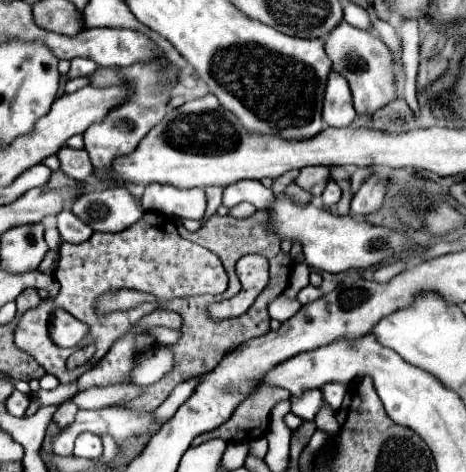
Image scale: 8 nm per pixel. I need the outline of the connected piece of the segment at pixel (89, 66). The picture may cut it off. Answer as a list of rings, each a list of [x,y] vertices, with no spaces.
[[[75,57],[75,59],[71,59],[71,69],[69,69],[67,77],[69,77],[69,79],[87,77],[87,75],[91,75],[97,67],[99,67],[99,65],[97,65],[95,61],[87,59],[87,57]]]

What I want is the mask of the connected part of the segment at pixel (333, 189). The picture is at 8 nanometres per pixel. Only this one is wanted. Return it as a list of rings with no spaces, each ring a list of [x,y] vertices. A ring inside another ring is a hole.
[[[333,179],[327,181],[327,187],[325,187],[321,199],[323,199],[323,205],[325,207],[333,207],[341,199],[341,189],[339,189],[339,185]]]

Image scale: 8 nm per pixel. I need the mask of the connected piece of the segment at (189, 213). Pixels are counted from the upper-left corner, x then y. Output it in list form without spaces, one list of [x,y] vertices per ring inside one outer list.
[[[151,183],[145,187],[141,203],[145,211],[159,211],[181,219],[201,219],[207,199],[203,189],[177,189],[167,183]]]

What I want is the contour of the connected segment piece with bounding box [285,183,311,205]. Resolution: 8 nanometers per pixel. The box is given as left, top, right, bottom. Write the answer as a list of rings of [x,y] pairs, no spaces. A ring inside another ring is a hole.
[[[291,183],[287,189],[285,189],[285,195],[289,195],[295,203],[299,205],[305,205],[311,201],[311,195],[309,193],[303,193],[303,189],[299,189],[295,183]]]

